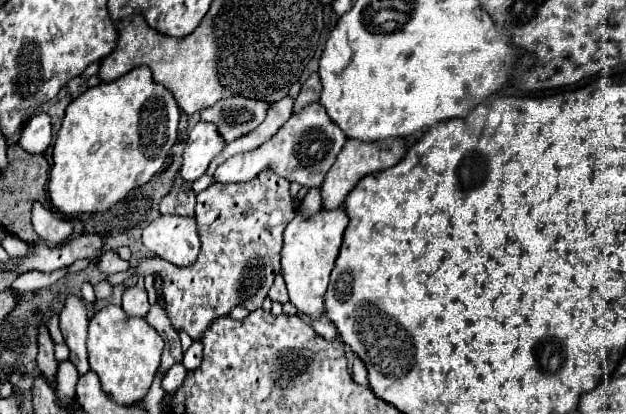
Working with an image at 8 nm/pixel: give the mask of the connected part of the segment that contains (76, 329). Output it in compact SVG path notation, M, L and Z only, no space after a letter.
M68 297L60 313L60 331L70 349L70 361L76 365L80 375L90 371L86 357L86 327L88 327L88 315L84 303L78 297Z

